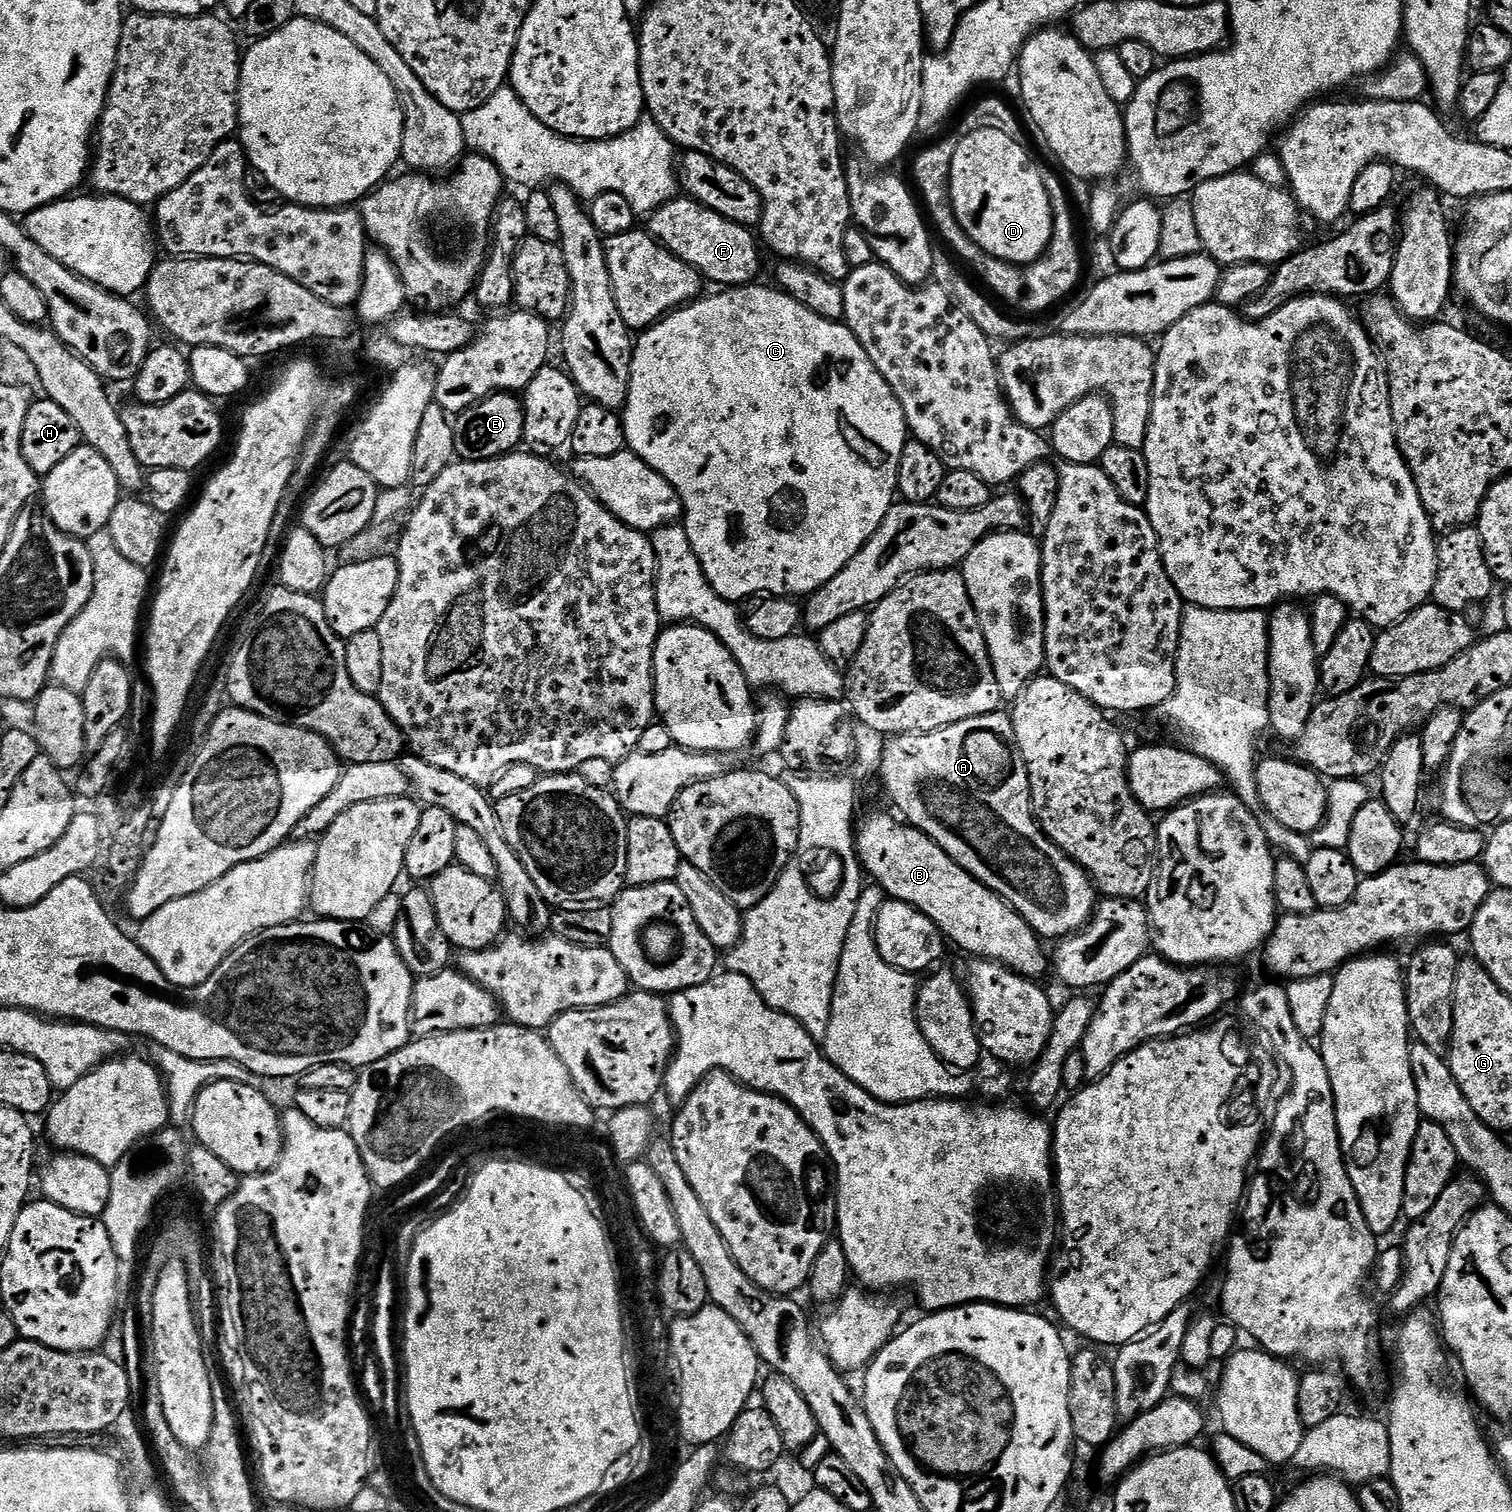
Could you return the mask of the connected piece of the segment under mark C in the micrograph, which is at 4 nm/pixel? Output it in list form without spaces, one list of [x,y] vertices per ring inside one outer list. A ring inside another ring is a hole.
[[[753,282],[738,288],[725,287],[723,290],[716,290],[713,296],[701,295],[693,300],[692,303],[685,304],[684,307],[677,308],[674,312],[669,312],[663,320],[653,324],[652,327],[643,329],[639,333],[632,349],[634,367],[630,370],[628,401],[624,403],[622,409],[624,443],[627,451],[634,453],[638,458],[642,458],[651,468],[658,470],[658,474],[662,474],[666,478],[666,482],[670,482],[670,486],[674,486],[674,490],[680,495],[680,501],[684,507],[682,527],[684,527],[686,534],[690,538],[690,546],[694,546],[694,554],[698,558],[698,562],[702,566],[710,586],[722,599],[733,602],[743,602],[749,596],[761,594],[786,596],[789,598],[807,598],[813,592],[817,592],[822,586],[826,586],[826,582],[830,582],[830,578],[834,578],[834,574],[838,574],[838,570],[842,570],[846,566],[846,562],[850,562],[850,558],[854,558],[854,554],[858,554],[858,550],[862,550],[862,546],[866,546],[866,542],[874,534],[874,530],[878,530],[878,526],[882,526],[882,518],[886,518],[886,514],[892,508],[898,496],[896,490],[898,462],[902,458],[904,444],[910,438],[908,424],[904,420],[904,411],[900,405],[900,399],[890,390],[886,378],[882,378],[882,374],[878,374],[874,362],[870,362],[866,350],[862,350],[858,338],[854,338],[854,334],[848,329],[848,325],[839,320],[822,318],[818,314],[814,314],[814,310],[806,310],[806,306],[802,306],[802,302],[798,302],[794,297],[789,296],[788,293],[781,292],[779,287],[771,287],[763,288],[760,282]]]

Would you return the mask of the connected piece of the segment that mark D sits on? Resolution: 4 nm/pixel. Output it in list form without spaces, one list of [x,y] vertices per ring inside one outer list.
[[[979,128],[973,132],[965,132],[960,136],[958,146],[954,150],[954,162],[950,166],[950,174],[948,175],[948,189],[952,195],[952,209],[958,218],[958,222],[962,226],[962,230],[966,230],[969,238],[983,250],[988,257],[993,260],[1004,260],[1008,264],[1017,266],[1027,266],[1037,260],[1042,253],[1048,249],[1048,244],[1052,241],[1052,231],[1057,224],[1055,218],[1052,217],[1052,207],[1050,206],[1050,194],[1044,193],[1044,183],[1042,182],[1042,174],[1038,170],[1037,164],[1028,160],[1028,156],[1024,152],[1020,152],[1020,148],[1016,144],[1012,144],[1012,140],[1008,136],[1004,136],[1005,129],[999,128]]]

